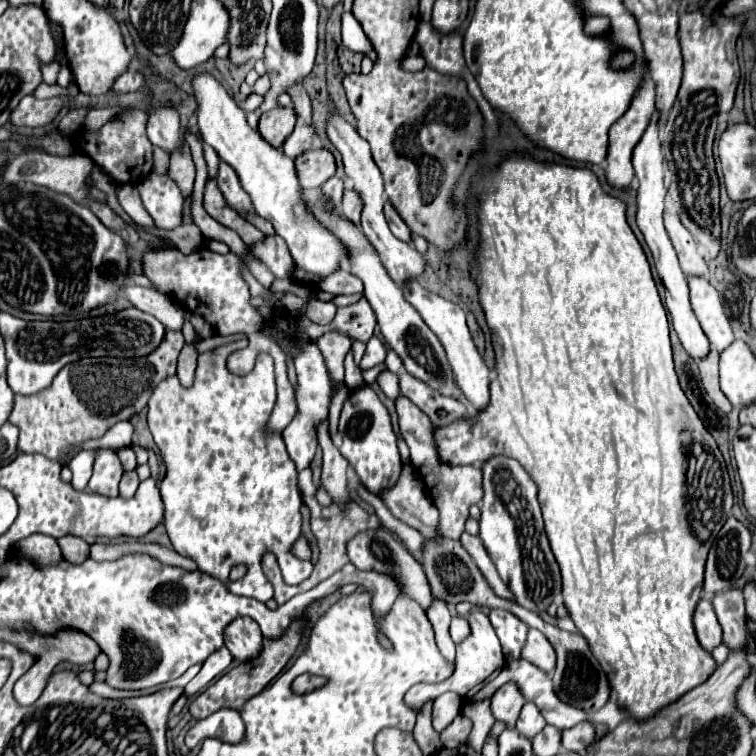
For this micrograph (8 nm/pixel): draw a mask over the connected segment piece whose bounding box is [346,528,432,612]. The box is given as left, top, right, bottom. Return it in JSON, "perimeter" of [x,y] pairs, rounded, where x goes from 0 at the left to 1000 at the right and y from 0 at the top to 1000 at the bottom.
{"perimeter":[[[503,698],[503,701],[471,706],[471,709],[458,720],[458,733],[460,733],[463,743],[466,743],[474,754],[495,754],[495,757],[521,759],[524,765],[532,765],[532,775],[553,778],[553,794],[548,794],[548,796],[553,796],[561,810],[569,807],[569,802],[571,802],[571,783],[569,783],[569,775],[566,775],[563,759],[561,759],[561,754],[558,754],[558,746],[534,725],[534,720],[529,720],[519,706],[513,706],[513,701]]]}

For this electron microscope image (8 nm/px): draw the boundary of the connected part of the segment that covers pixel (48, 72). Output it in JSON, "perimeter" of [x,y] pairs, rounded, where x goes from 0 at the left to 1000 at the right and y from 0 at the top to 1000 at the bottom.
{"perimeter":[[[69,82],[63,87],[58,87],[58,95],[56,95],[56,103],[61,111],[74,111],[74,103],[79,98],[79,85],[77,82]]]}

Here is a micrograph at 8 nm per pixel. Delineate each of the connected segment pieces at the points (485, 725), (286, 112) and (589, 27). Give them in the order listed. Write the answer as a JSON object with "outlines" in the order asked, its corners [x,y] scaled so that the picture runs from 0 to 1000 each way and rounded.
{"outlines":[[[[648,926],[635,929],[635,931],[624,934],[624,937],[614,937],[611,944],[619,947],[627,955],[627,963],[624,963],[622,974],[619,974],[619,984],[635,997],[638,987],[640,987],[640,979],[643,979],[648,963],[653,960],[653,950],[651,950],[651,942],[648,942]]],[[[365,140],[365,143],[360,143],[344,153],[341,169],[344,169],[344,177],[349,180],[349,185],[368,196],[386,177],[392,159],[394,156],[392,156],[392,148],[386,148],[386,143]]],[[[780,21],[775,26],[775,45],[802,45],[804,40],[804,26],[799,24],[791,24],[791,21]]]]}

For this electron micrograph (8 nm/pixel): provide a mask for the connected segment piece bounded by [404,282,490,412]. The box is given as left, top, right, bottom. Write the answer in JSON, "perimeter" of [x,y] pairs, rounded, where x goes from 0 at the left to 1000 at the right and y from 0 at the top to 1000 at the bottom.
{"perimeter":[[[553,373],[545,376],[545,381],[540,381],[540,386],[534,386],[537,397],[556,413],[558,423],[563,423],[566,434],[579,444],[579,450],[585,452],[587,463],[590,463],[590,471],[593,471],[593,481],[598,487],[598,495],[601,495],[601,503],[603,503],[603,511],[608,513],[608,519],[614,521],[614,526],[635,545],[646,537],[648,532],[648,521],[646,521],[646,508],[648,508],[648,489],[643,487],[638,471],[632,468],[627,452],[624,452],[624,444],[619,439],[619,431],[616,431],[616,421],[614,421],[614,413],[608,405],[561,384]]]}

